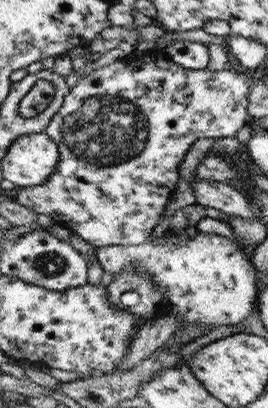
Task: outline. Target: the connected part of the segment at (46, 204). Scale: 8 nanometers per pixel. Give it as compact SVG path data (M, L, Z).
M153 49L146 53L133 52L108 66L94 70L88 76L81 78L79 83L73 87L71 95L67 97L63 108L54 116L46 131L48 136L60 145L61 161L59 165L62 165L62 168L56 170L56 174L44 186L21 188L18 201L32 209L34 213L50 216L56 223L74 230L92 246L104 248L113 245L144 244L151 237L152 229L156 227L164 207L172 201L172 195L174 195L174 189L178 183L178 169L176 167L184 159L190 145L196 139L235 137L236 133L248 122L250 114L247 112L247 107L249 103L250 89L247 79L236 69L215 72L207 69L184 69L176 65L176 62L172 61L170 57L166 57L163 49Z

